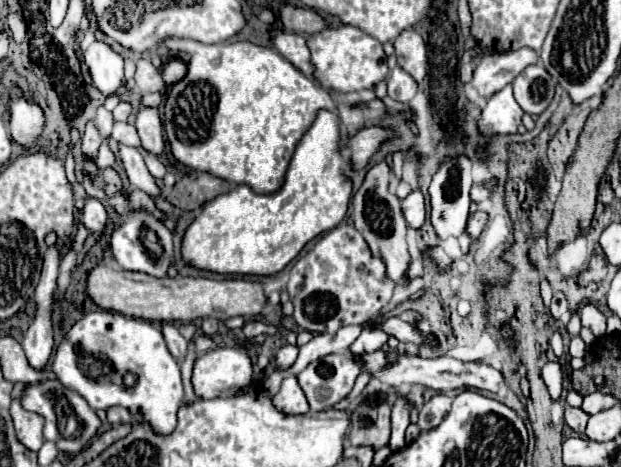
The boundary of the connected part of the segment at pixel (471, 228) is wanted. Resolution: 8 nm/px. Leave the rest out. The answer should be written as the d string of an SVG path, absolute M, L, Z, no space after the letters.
M478 210L476 214L472 214L472 216L468 218L468 228L466 228L466 230L468 230L468 234L472 236L472 240L480 236L484 224L486 224L486 212L482 212L482 210Z

